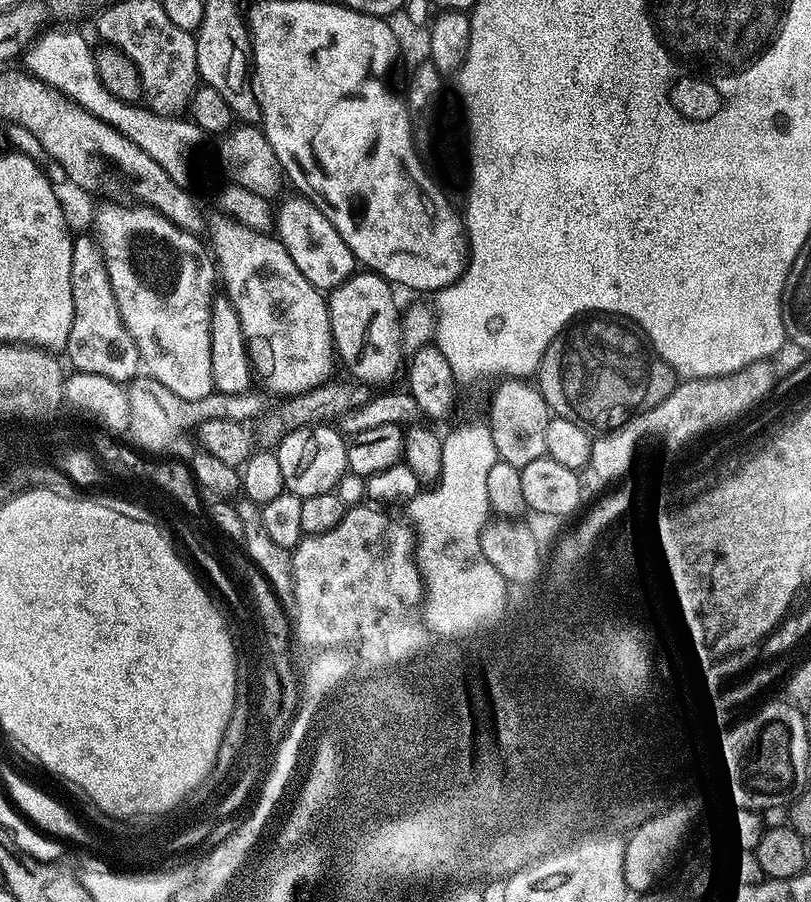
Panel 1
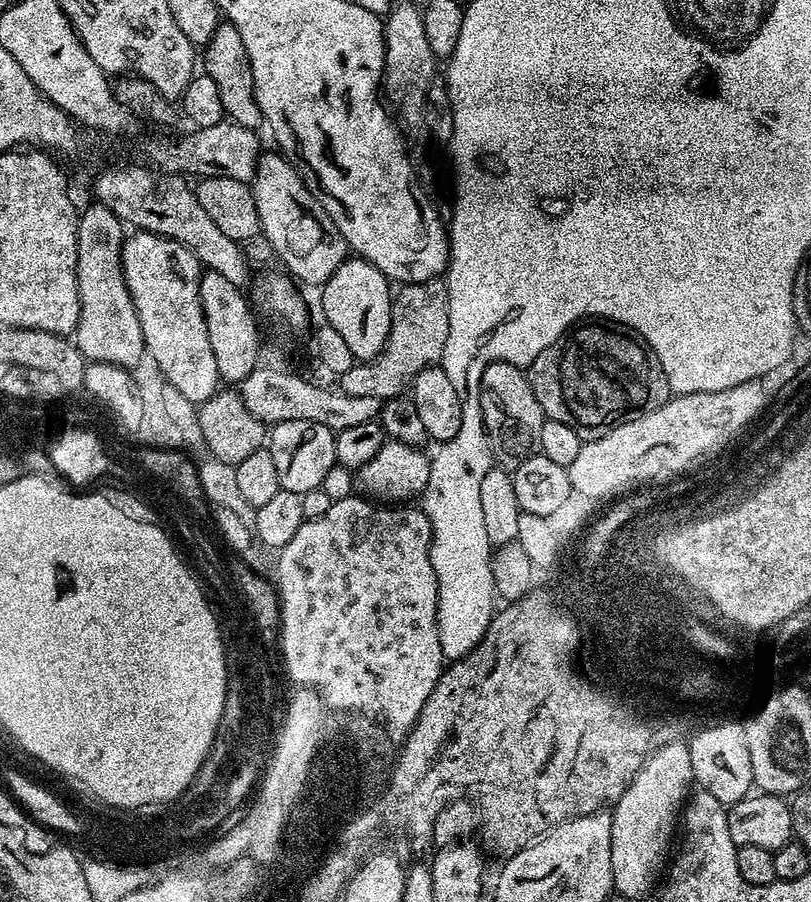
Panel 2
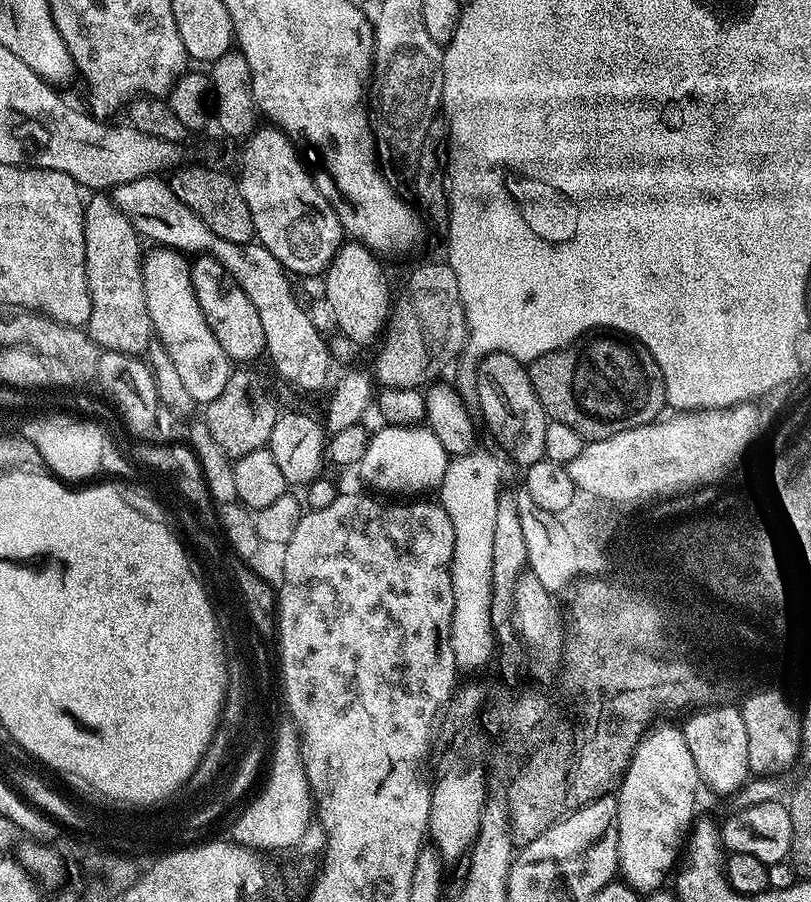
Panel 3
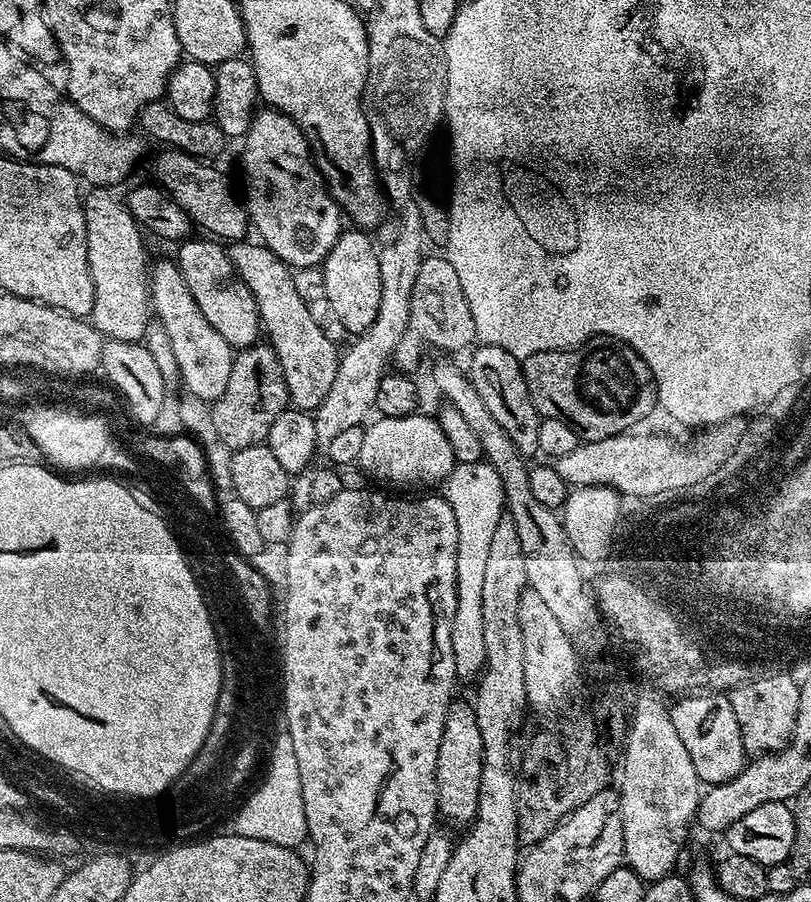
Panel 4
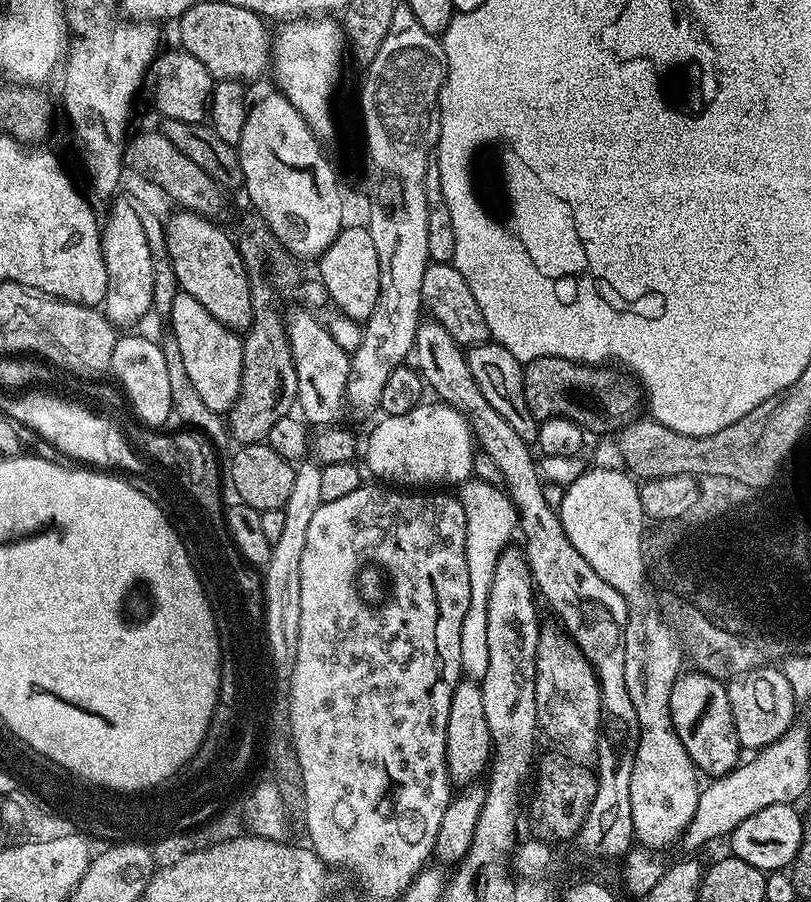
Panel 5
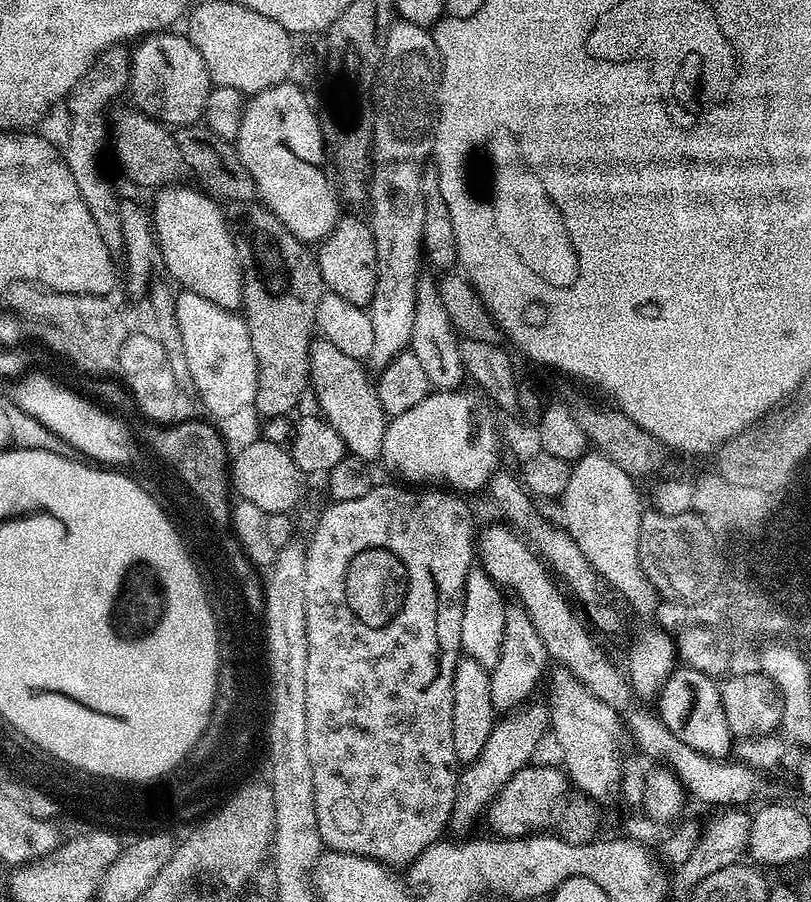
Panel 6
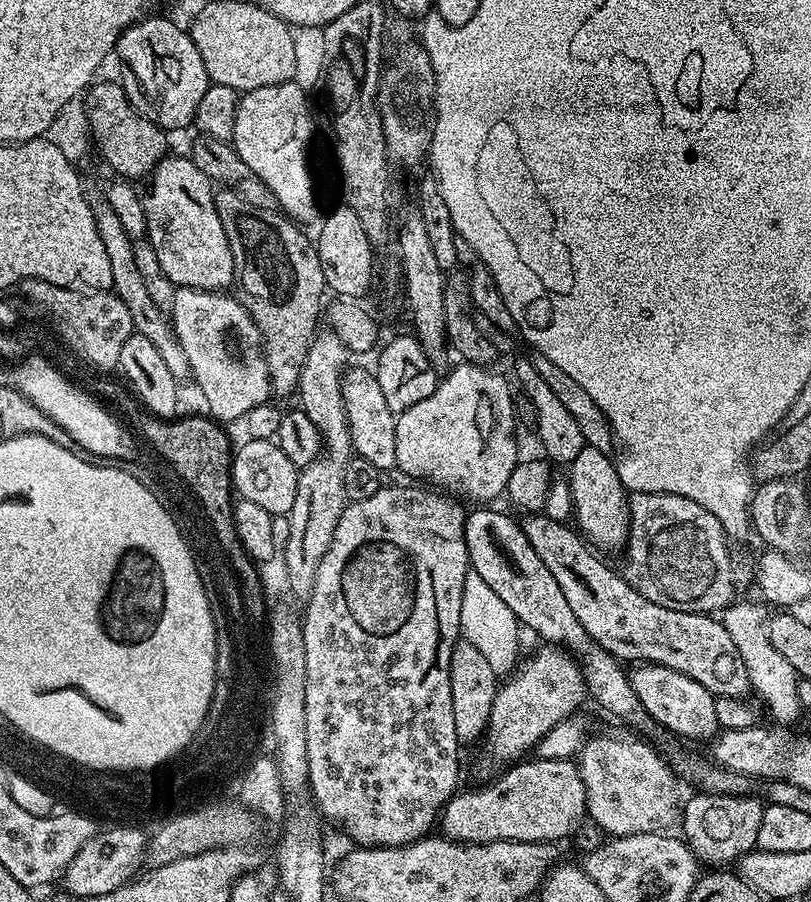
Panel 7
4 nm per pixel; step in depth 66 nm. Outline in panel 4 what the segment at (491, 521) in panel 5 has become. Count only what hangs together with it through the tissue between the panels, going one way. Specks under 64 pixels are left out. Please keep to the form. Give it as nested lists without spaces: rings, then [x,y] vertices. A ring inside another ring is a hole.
[[[487,462],[457,463],[442,485],[442,495],[450,502],[450,510],[454,510],[454,518],[458,522],[458,606],[452,627],[456,679],[476,682],[486,662],[486,638],[482,634],[482,586],[486,579],[486,558],[490,558],[494,530],[498,530],[498,522],[506,516],[506,497],[496,467]]]

